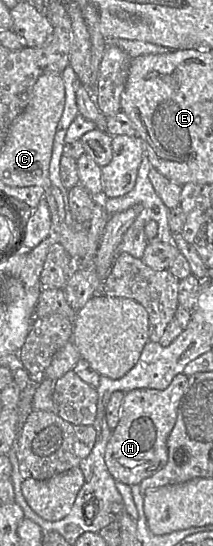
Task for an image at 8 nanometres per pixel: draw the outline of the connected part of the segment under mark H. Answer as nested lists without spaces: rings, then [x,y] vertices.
[[[179,373],[166,389],[134,389],[125,393],[119,422],[112,430],[104,456],[107,468],[116,482],[139,485],[166,465],[167,439],[175,426],[178,406],[187,386],[188,376]]]

